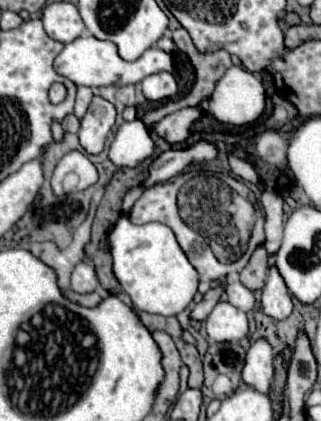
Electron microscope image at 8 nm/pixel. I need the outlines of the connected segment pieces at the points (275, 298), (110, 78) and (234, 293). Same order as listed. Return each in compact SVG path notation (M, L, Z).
M271 268L269 276L267 276L267 284L261 294L261 308L267 316L271 316L275 320L285 320L293 312L291 294L275 268Z
M79 36L77 40L65 44L61 54L55 58L55 70L63 74L65 78L73 80L77 86L89 86L89 88L103 88L103 86L129 86L129 84L139 84L143 78L155 74L155 72L171 72L173 70L173 58L171 54L159 50L159 48L149 48L139 60L135 62L125 62L117 46L109 40L99 40L95 36Z
M239 280L229 282L225 292L227 292L227 296L229 296L229 302L231 302L233 306L241 308L243 312L251 312L251 310L255 308L255 294L253 294L253 290L245 288Z

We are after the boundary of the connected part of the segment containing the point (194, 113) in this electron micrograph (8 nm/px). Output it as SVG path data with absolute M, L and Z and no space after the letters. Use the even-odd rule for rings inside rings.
M189 106L189 108L177 110L177 112L165 116L157 124L153 124L151 130L155 130L169 144L179 144L189 136L189 128L199 116L201 116L201 110L197 106Z

